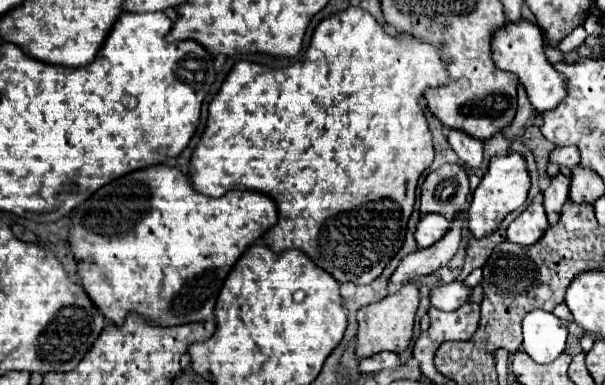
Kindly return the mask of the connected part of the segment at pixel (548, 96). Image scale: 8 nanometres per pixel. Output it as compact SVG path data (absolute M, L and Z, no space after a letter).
M521 20L521 22L509 22L503 28L495 30L493 40L491 40L491 56L493 56L493 62L497 68L519 76L519 80L525 86L527 96L531 98L531 104L537 112L543 114L543 112L555 108L565 98L563 74L559 74L547 62L545 52L543 52L543 32L537 24L533 24L529 20Z

